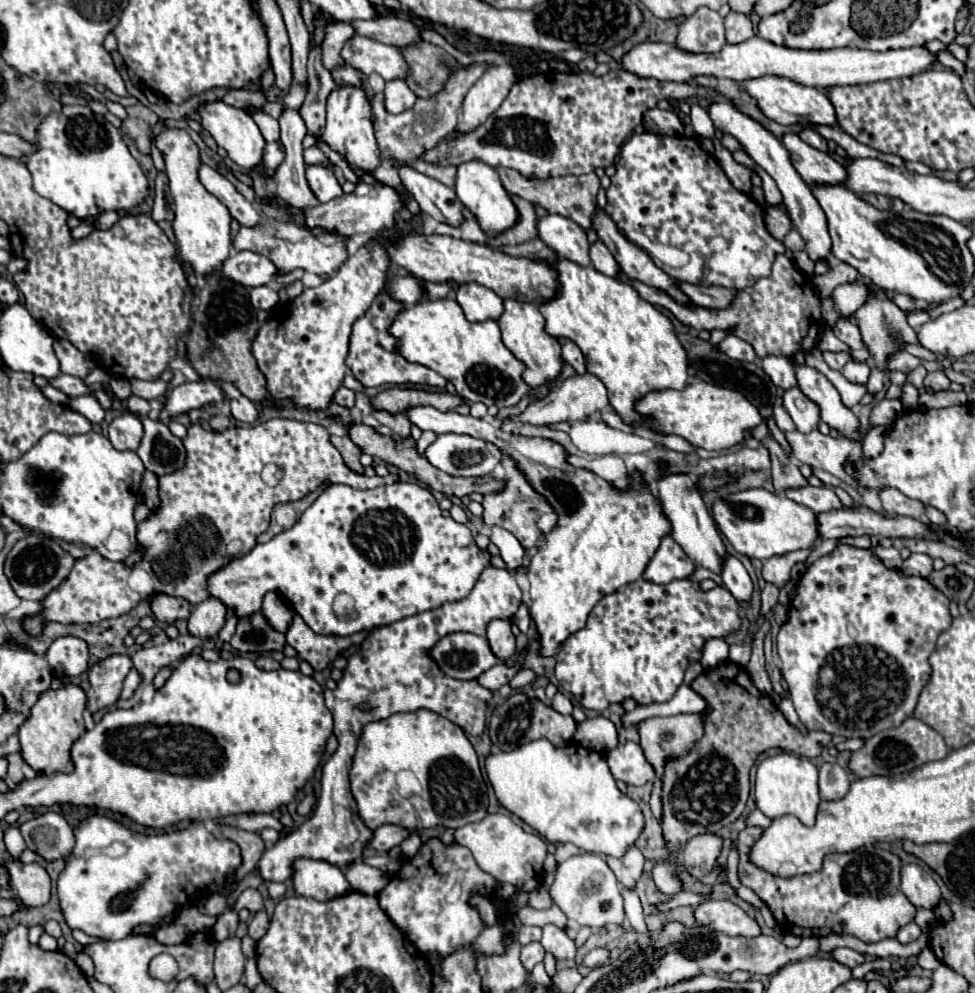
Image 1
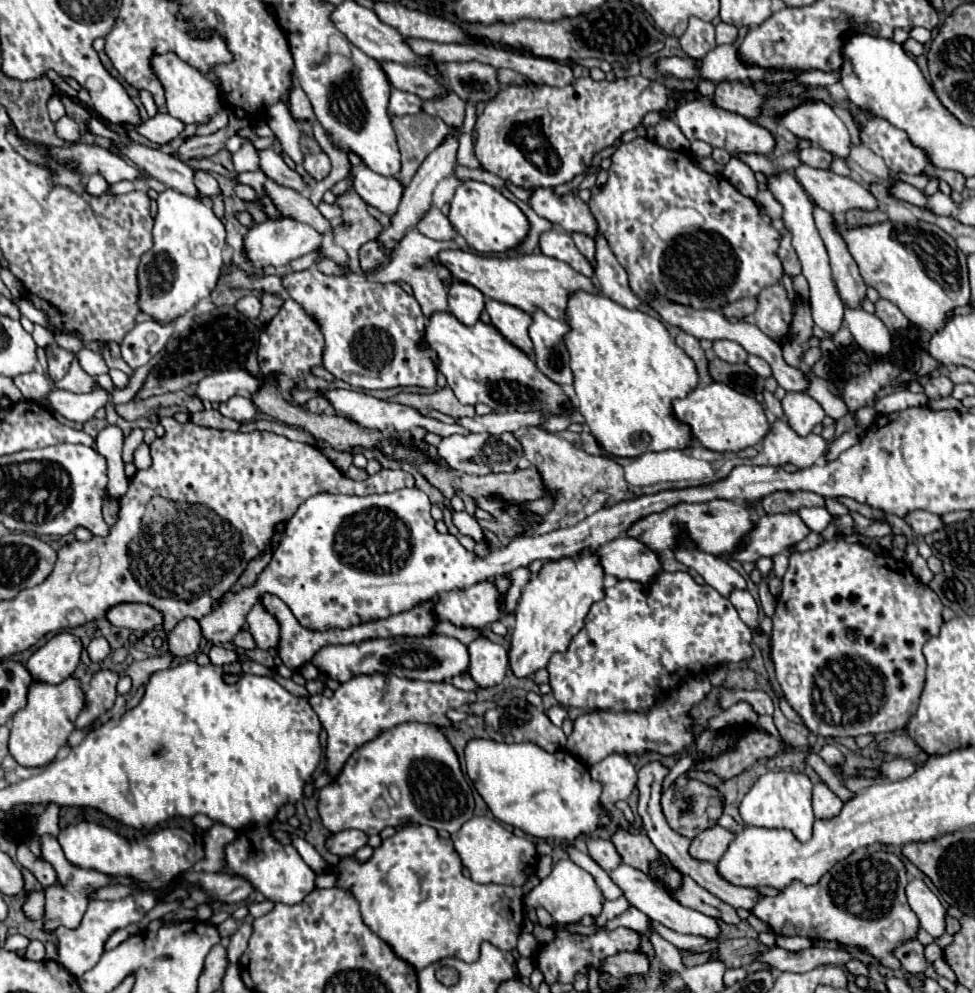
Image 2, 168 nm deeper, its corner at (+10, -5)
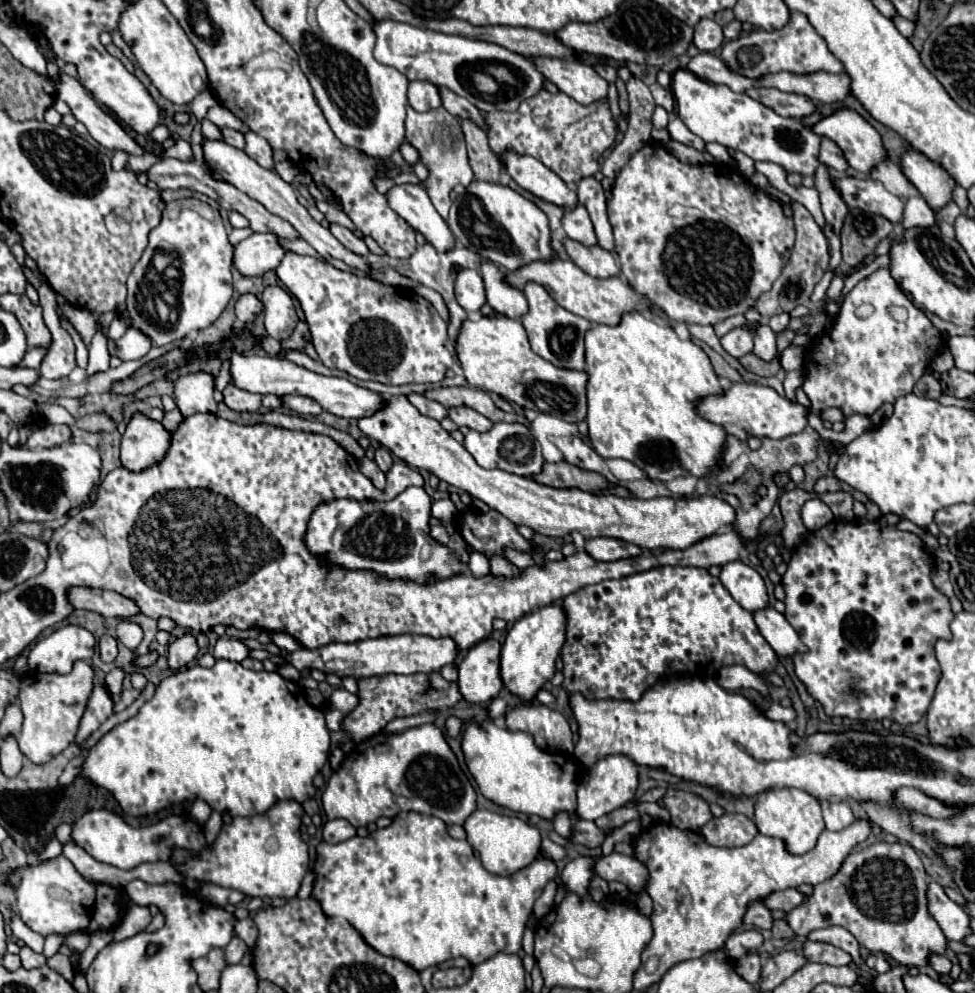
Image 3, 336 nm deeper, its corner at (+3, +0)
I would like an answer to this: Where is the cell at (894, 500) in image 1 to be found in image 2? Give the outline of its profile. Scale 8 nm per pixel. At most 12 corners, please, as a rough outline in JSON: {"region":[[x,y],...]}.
{"region":[[924,510],[908,514],[906,522],[918,536],[944,528],[938,514]]}

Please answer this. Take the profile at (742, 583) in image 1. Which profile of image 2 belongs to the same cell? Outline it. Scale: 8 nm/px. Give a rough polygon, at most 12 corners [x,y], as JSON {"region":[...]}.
{"region":[[734,590],[730,602],[742,622],[760,632],[758,604],[750,592]]}

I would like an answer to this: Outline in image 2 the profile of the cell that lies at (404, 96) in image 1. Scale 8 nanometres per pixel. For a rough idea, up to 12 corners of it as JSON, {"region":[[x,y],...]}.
{"region":[[392,90],[390,114],[406,116],[422,112],[422,98]]}

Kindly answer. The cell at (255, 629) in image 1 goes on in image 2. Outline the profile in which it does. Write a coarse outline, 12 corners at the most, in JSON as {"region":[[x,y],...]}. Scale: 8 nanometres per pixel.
{"region":[[244,628],[236,634],[234,644],[238,648],[256,648],[250,632]]}

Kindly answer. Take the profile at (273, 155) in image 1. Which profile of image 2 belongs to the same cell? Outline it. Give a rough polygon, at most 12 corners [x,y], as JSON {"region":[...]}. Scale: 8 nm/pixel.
{"region":[[242,144],[232,154],[236,172],[258,170],[258,150]]}

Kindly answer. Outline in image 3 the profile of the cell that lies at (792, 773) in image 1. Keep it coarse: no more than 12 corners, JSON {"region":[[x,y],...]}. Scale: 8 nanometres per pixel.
{"region":[[769,789],[755,825],[791,853],[807,853],[825,829],[803,789]]}

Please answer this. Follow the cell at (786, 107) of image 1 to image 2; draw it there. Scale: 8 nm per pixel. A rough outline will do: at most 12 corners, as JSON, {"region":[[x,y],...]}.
{"region":[[826,102],[802,104],[780,124],[842,160],[848,128]]}

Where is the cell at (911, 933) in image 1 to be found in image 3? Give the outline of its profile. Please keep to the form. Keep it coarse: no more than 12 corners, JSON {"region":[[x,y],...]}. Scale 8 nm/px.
{"region":[[929,953],[929,965],[947,975],[951,961],[945,955]]}

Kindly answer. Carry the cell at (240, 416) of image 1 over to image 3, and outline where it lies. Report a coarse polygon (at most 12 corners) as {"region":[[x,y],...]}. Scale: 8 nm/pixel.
{"region":[[229,383],[223,403],[233,411],[257,413],[263,395]]}

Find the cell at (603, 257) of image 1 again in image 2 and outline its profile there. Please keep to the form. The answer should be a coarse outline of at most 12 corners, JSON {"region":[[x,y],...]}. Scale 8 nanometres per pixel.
{"region":[[572,234],[578,248],[594,262],[594,240],[588,234]]}

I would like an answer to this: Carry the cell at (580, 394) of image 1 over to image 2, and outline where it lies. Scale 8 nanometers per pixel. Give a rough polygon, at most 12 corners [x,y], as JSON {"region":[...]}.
{"region":[[508,412],[458,418],[468,432],[502,434],[540,426],[542,412]]}

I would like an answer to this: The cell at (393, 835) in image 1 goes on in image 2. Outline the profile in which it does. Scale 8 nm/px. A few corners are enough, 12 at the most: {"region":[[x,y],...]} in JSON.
{"region":[[360,830],[330,834],[326,850],[338,856],[352,856],[368,842]]}

